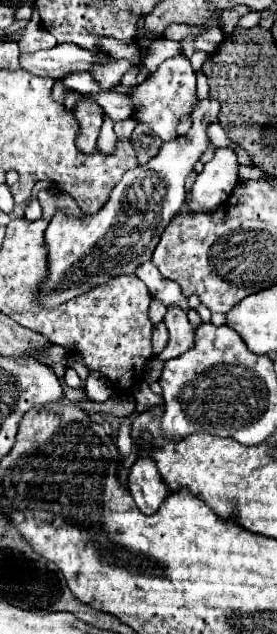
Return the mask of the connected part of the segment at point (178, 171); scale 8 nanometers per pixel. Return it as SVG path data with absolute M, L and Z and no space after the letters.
M213 97L203 99L191 115L191 129L179 139L163 143L149 163L127 171L99 213L87 215L85 219L57 213L51 219L45 231L47 277L37 289L37 303L41 307L55 309L119 275L133 275L151 259L161 233L185 203L185 183L193 173L193 165L211 147L207 129L219 121L219 113L221 101Z

